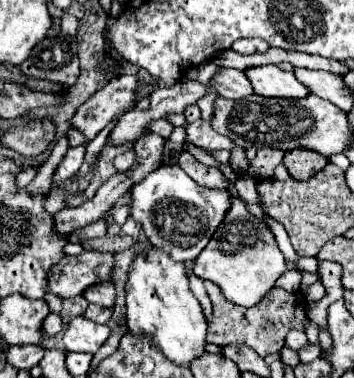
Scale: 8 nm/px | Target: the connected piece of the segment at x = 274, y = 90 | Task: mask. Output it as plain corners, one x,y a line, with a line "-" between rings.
256,66
248,68
244,74
250,80
254,94
266,98
304,98
308,94
306,86
296,82
294,72
280,70
278,66

